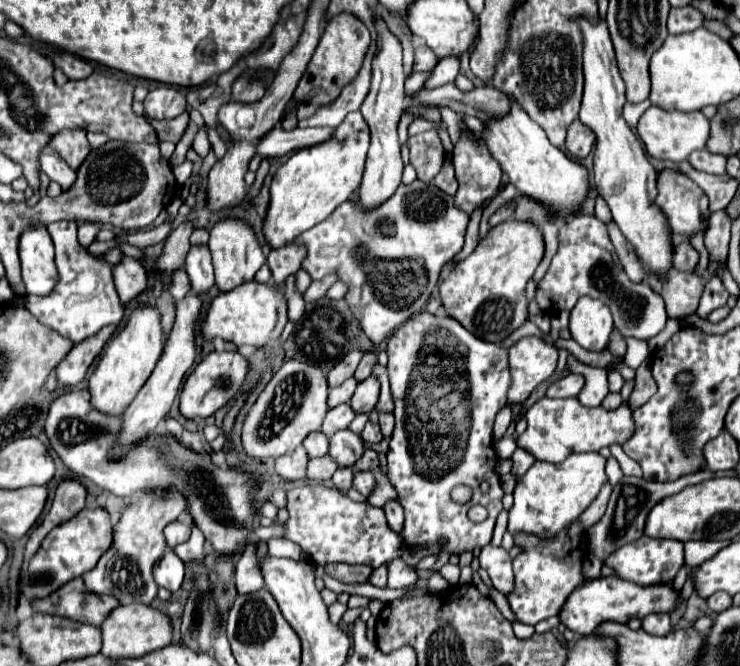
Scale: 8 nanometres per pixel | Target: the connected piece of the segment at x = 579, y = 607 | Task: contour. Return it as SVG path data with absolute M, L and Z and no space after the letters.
M601 576L595 580L585 580L573 594L567 598L565 606L561 608L559 620L565 628L573 630L575 634L591 634L601 622L621 622L625 624L631 618L645 618L653 612L667 612L671 614L677 604L679 592L675 592L669 584L667 586L637 586L635 582L625 582L617 576Z

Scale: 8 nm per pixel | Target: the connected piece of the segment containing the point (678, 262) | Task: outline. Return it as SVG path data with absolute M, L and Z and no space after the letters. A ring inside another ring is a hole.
M681 242L675 246L675 254L673 254L673 266L681 272L695 272L699 264L699 252L689 244L689 242Z

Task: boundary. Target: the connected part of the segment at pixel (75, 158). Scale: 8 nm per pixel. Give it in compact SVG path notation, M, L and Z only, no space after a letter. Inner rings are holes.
M61 130L49 142L73 170L77 170L77 166L81 166L81 162L91 152L85 134L85 130Z

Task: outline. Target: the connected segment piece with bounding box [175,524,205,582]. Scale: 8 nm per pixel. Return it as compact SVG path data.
M191 524L191 538L189 542L181 544L175 548L175 554L185 562L187 570L185 570L185 580L189 582L189 562L203 562L205 560L205 536L201 536L201 530L197 530L197 526Z

